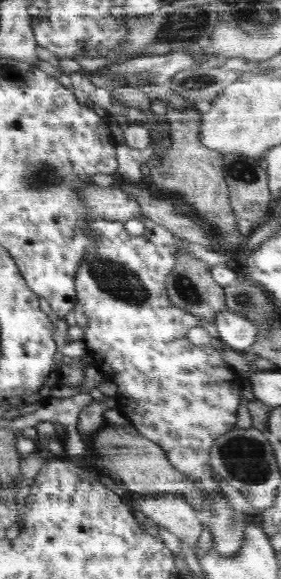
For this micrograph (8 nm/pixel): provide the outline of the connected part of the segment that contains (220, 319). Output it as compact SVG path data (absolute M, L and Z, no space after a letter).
M227 306L215 315L214 323L219 339L238 352L251 347L258 337L255 323L245 315L227 309Z

